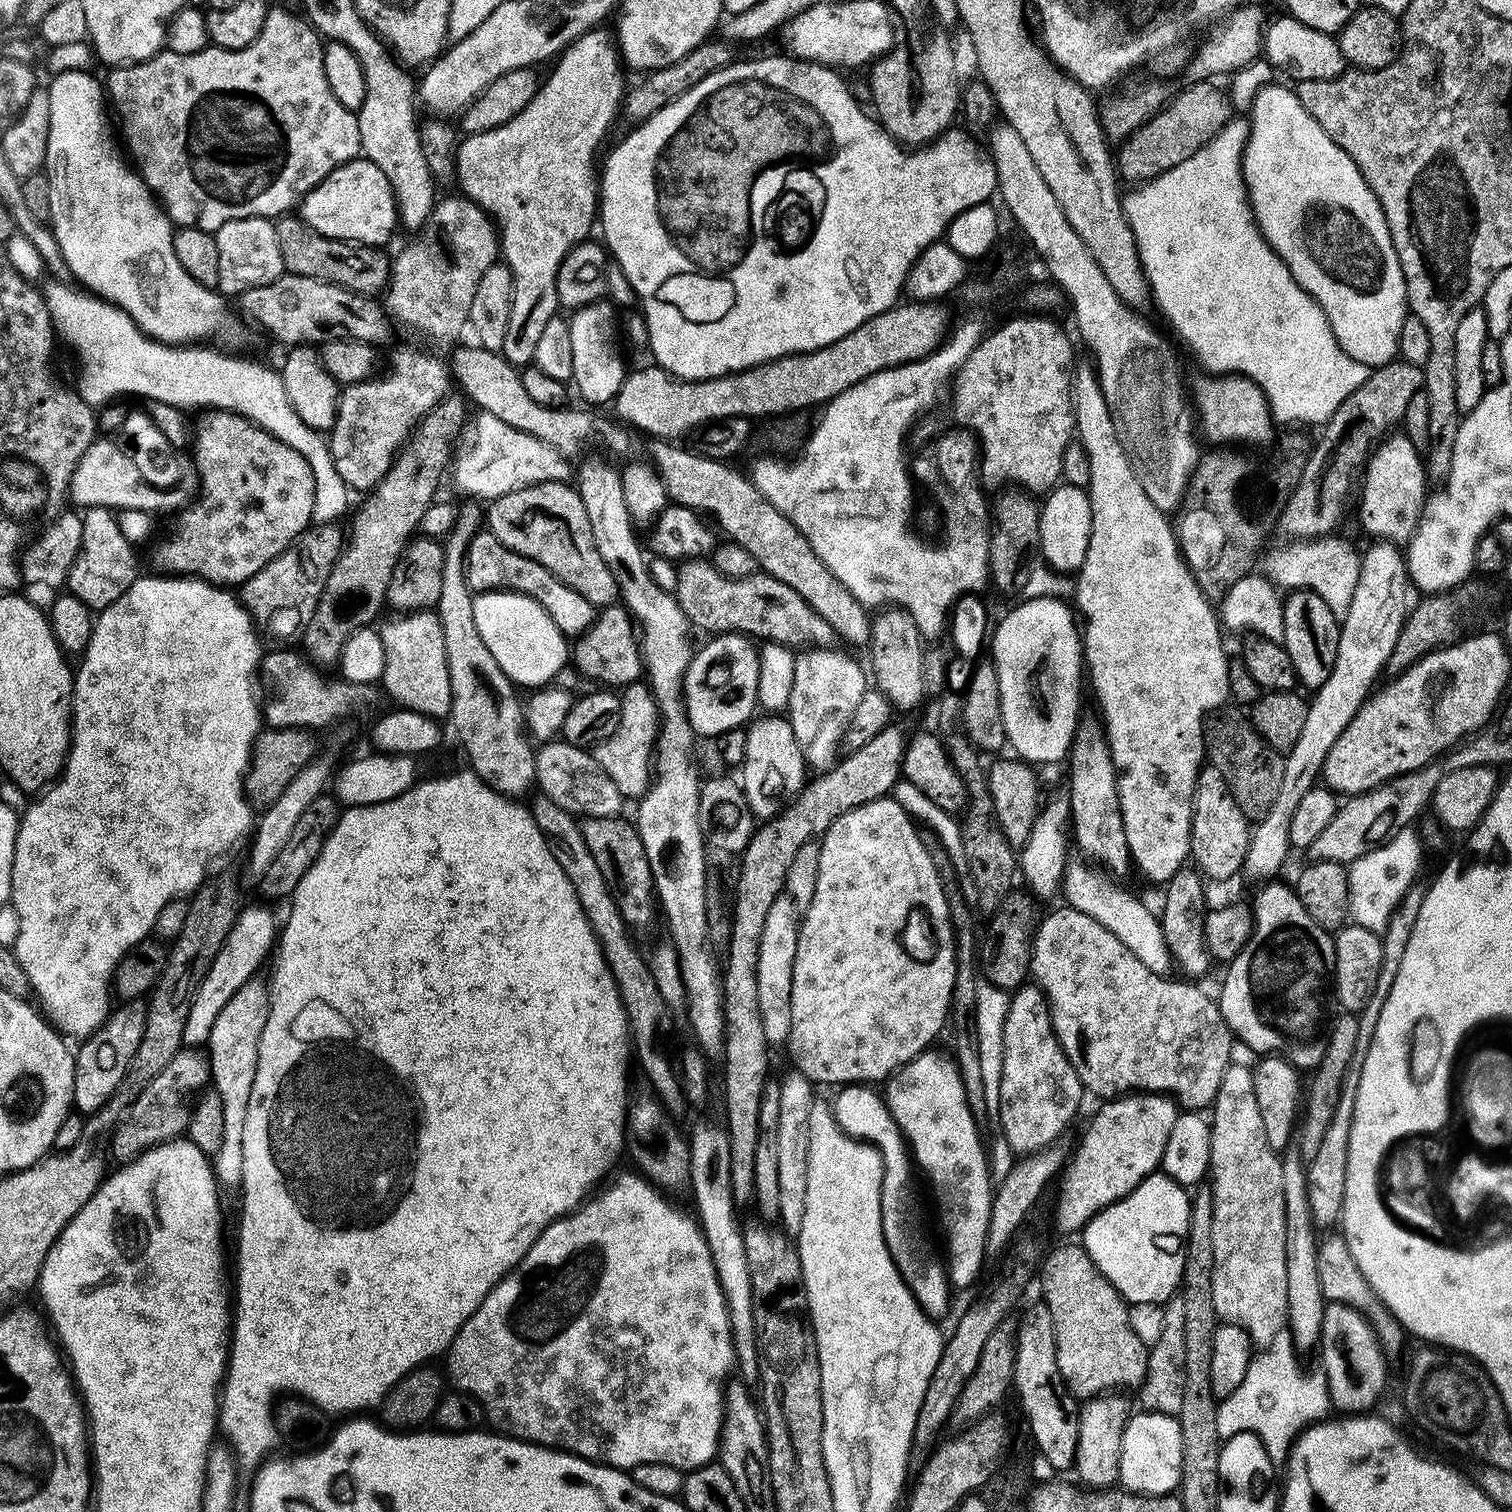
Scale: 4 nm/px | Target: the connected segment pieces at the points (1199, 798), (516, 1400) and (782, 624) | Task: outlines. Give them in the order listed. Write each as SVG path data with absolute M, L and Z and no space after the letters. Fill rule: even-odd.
M1211 766L1200 769L1200 776L1196 779L1196 793L1192 799L1192 847L1190 849L1191 859L1196 859L1195 867L1209 881L1228 880L1235 872L1239 873L1244 866L1244 859L1248 853L1248 842L1250 839L1250 821L1242 814L1238 802L1234 802L1234 794L1230 786L1226 786L1226 778L1222 778L1222 770Z
M643 1175L620 1176L613 1182L612 1188L605 1190L601 1196L593 1195L591 1199L580 1205L574 1212L561 1216L550 1226L546 1226L544 1231L537 1236L535 1242L530 1246L530 1250L522 1257L520 1263L486 1294L486 1298L474 1310L474 1314L469 1320L461 1326L458 1334L453 1338L452 1344L448 1347L446 1361L448 1360L448 1376L452 1379L451 1387L461 1392L466 1392L473 1396L482 1407L487 1423L493 1429L507 1434L517 1440L526 1440L529 1444L539 1444L545 1448L559 1450L561 1452L571 1452L574 1456L581 1456L584 1460L591 1460L597 1464L606 1464L609 1468L619 1468L621 1470L630 1470L642 1462L662 1462L666 1466L674 1466L681 1470L691 1470L700 1468L703 1464L713 1463L718 1456L718 1443L720 1440L720 1425L724 1418L724 1395L722 1393L722 1383L729 1375L728 1367L733 1367L734 1353L732 1351L732 1334L728 1326L728 1309L724 1305L724 1292L720 1289L720 1284L716 1281L716 1271L712 1265L712 1255L708 1249L708 1243L703 1232L700 1231L700 1225L691 1215L683 1216L676 1212L672 1204L667 1204L663 1200L665 1197Z
M688 558L683 561L679 565L680 573L676 576L676 588L674 587L674 595L676 601L680 604L680 609L687 614L689 621L693 625L696 624L700 628L705 628L706 631L712 632L708 634L747 634L749 637L757 638L756 636L761 636L761 641L771 642L774 644L782 644L785 646L793 646L792 644L802 644L798 646L804 646L808 643L807 640L812 640L816 636L816 624L818 625L818 617L816 615L816 611L811 608L808 603L801 596L797 594L795 590L793 590L789 584L786 582L778 582L778 578L774 578L773 576L767 574L753 574L750 576L742 576L739 578L733 578L730 576L723 576L714 565L711 564L707 559L704 558Z

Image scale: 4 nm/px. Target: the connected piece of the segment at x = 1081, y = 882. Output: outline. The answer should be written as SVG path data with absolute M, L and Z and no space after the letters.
M1078 860L1069 861L1065 865L1064 877L1061 880L1060 887L1061 891L1066 894L1067 900L1065 901L1071 907L1078 909L1079 912L1090 914L1100 925L1106 926L1122 942L1122 946L1126 946L1126 950L1134 953L1138 962L1142 962L1142 966L1150 966L1150 970L1161 974L1167 973L1169 971L1167 968L1174 964L1174 956L1164 937L1159 917L1155 913L1153 915L1140 899L1114 882L1112 880L1114 878L1105 869L1099 868L1094 868Z

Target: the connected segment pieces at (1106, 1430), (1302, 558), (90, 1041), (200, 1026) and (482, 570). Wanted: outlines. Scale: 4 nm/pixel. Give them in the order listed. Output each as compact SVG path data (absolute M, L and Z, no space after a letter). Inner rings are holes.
M1120 1394L1093 1396L1092 1399L1083 1401L1080 1409L1074 1472L1080 1475L1079 1483L1092 1490L1111 1489L1120 1479L1122 1438L1128 1425L1130 1409L1127 1398L1116 1395Z
M1336 534L1296 538L1292 542L1269 554L1267 579L1273 585L1281 584L1287 590L1307 590L1318 594L1322 602L1330 606L1330 614L1343 622L1348 613L1350 598L1354 596L1354 586L1358 584L1361 553L1355 552L1346 541L1339 540Z
M130 1000L119 1006L121 1008L113 1007L109 1011L108 1019L83 1041L84 1045L80 1049L75 1049L72 1103L77 1113L99 1113L107 1105L109 1098L116 1093L124 1080L130 1058L134 1058L134 1050L141 1041L148 1013L147 1007L140 1000Z
M240 908L230 934L218 950L214 962L196 987L196 995L192 997L190 1014L186 1018L186 1033L201 1032L207 1034L217 1027L222 1006L256 974L260 962L266 956L266 950L278 934L278 920L272 917L268 908Z
M481 530L469 544L465 555L465 566L468 574L468 586L473 593L482 592L521 592L546 610L546 614L558 626L558 630L568 638L579 638L594 623L594 606L582 598L570 586L566 586L546 566L534 562L534 558L526 558L498 542L494 534Z

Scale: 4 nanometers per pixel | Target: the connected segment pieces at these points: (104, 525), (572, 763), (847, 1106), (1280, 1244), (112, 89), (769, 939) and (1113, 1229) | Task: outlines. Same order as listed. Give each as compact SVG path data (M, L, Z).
M87 509L82 516L80 549L68 572L67 591L77 596L89 610L110 607L138 579L136 552L132 548L135 548L133 541L122 534L119 519L109 509Z
M556 738L549 743L541 743L535 749L535 754L535 783L538 786L540 784L539 791L567 812L591 818L593 816L615 816L621 811L619 808L622 797L618 786L610 782L606 770L598 766L595 755L591 751L578 748L575 744L569 744L563 738Z
M849 1084L837 1091L840 1093L836 1096L836 1104L834 1103L836 1123L848 1135L863 1138L879 1148L880 1156L884 1160L884 1177L880 1195L884 1245L900 1271L904 1285L912 1292L919 1311L929 1317L940 1316L948 1308L950 1276L941 1261L940 1265L938 1261L932 1260L932 1248L928 1245L923 1230L916 1225L916 1212L912 1209L912 1188L908 1185L913 1165L910 1163L910 1152L906 1147L906 1141L896 1126L896 1120L888 1112L888 1105L882 1099L881 1093L879 1096L868 1088L871 1087L864 1084Z
M1233 1062L1222 1078L1222 1086L1211 1105L1210 1191L1214 1206L1214 1310L1221 1321L1240 1325L1253 1341L1269 1338L1286 1328L1288 1323L1286 1280L1286 1210L1283 1202L1281 1157L1266 1142L1258 1098L1254 1098L1252 1068Z
M269 7L258 38L253 44L247 44L245 48L209 46L200 52L185 56L171 50L163 50L156 56L150 57L149 60L130 66L113 67L108 72L109 76L107 80L105 78L104 86L111 107L114 112L114 107L116 107L116 112L120 115L118 128L122 133L123 147L136 171L139 172L153 196L158 198L173 225L182 228L201 228L214 234L226 222L234 218L250 218L251 216L279 218L289 210L295 209L302 194L321 184L335 168L361 155L356 113L346 110L346 106L342 106L342 102L334 98L334 90L330 90L330 82L326 82L322 37L303 15L300 16L295 16L294 13L287 12L284 8Z
M782 894L770 906L770 914L766 914L766 926L761 930L758 939L760 952L755 953L757 962L757 988L758 988L758 1006L761 1008L762 1027L765 1030L765 1037L769 1045L783 1045L788 1038L790 1028L790 986L792 985L792 967L794 966L794 954L796 953L796 943L800 926L798 923L798 909L791 896Z
M1153 1174L1145 1178L1138 1187L1132 1191L1129 1196L1123 1196L1117 1204L1111 1204L1109 1208L1102 1209L1098 1215L1091 1220L1089 1224L1084 1225L1082 1229L1082 1247L1090 1254L1090 1258L1094 1262L1094 1266L1098 1266L1098 1270L1102 1270L1102 1274L1111 1282L1111 1284L1120 1291L1120 1295L1128 1301L1129 1305L1138 1302L1154 1302L1155 1304L1164 1304L1173 1299L1177 1295L1178 1289L1181 1287L1184 1279L1184 1245L1188 1238L1188 1219L1190 1218L1190 1196L1185 1185L1178 1184L1169 1176L1163 1174Z

